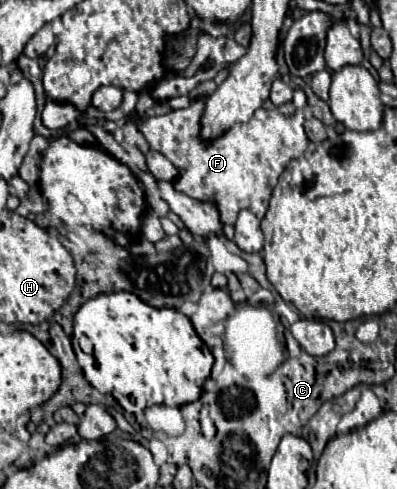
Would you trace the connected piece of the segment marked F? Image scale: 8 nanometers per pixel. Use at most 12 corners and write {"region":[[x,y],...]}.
{"region":[[203,100],[145,118],[179,192],[261,220],[289,160],[307,150],[303,110],[261,107],[199,138]]}

